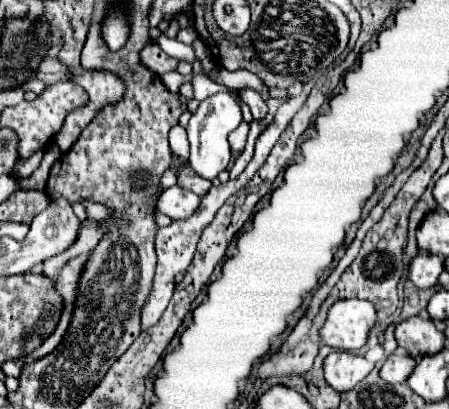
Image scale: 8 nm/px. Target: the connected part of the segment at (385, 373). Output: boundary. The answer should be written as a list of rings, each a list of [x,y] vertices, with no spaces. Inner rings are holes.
[[[396,351],[396,353],[386,357],[386,361],[380,369],[380,377],[388,383],[402,383],[402,381],[408,379],[414,365],[416,365],[416,361],[408,353]]]

